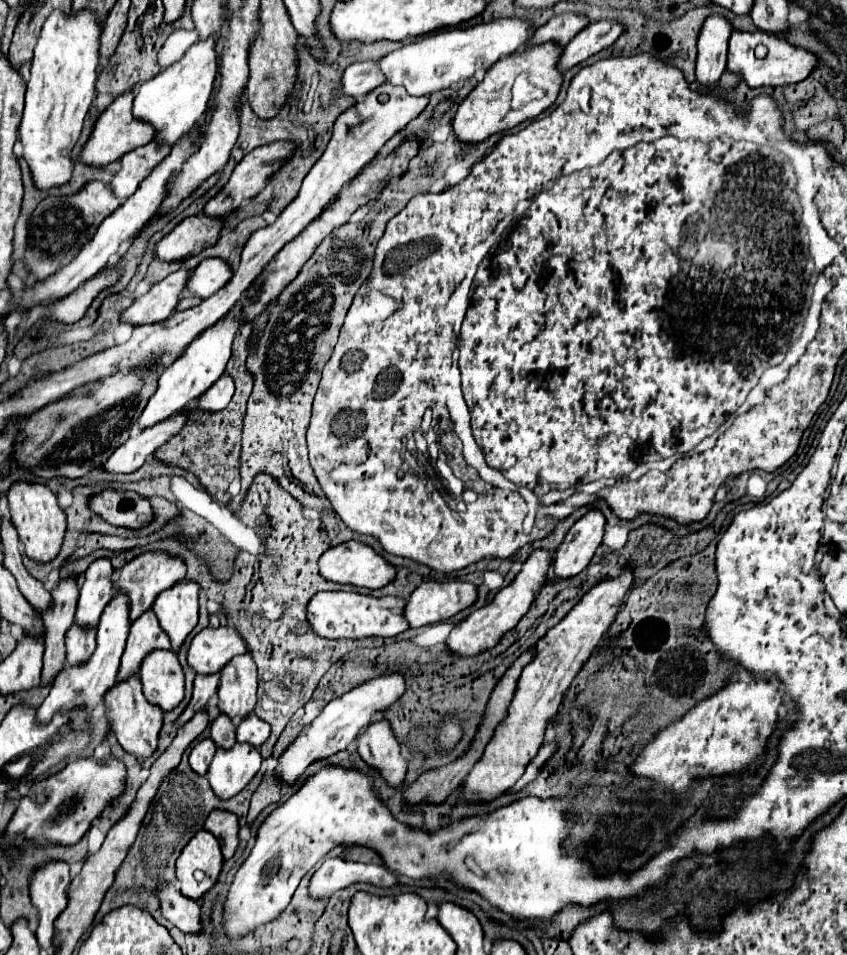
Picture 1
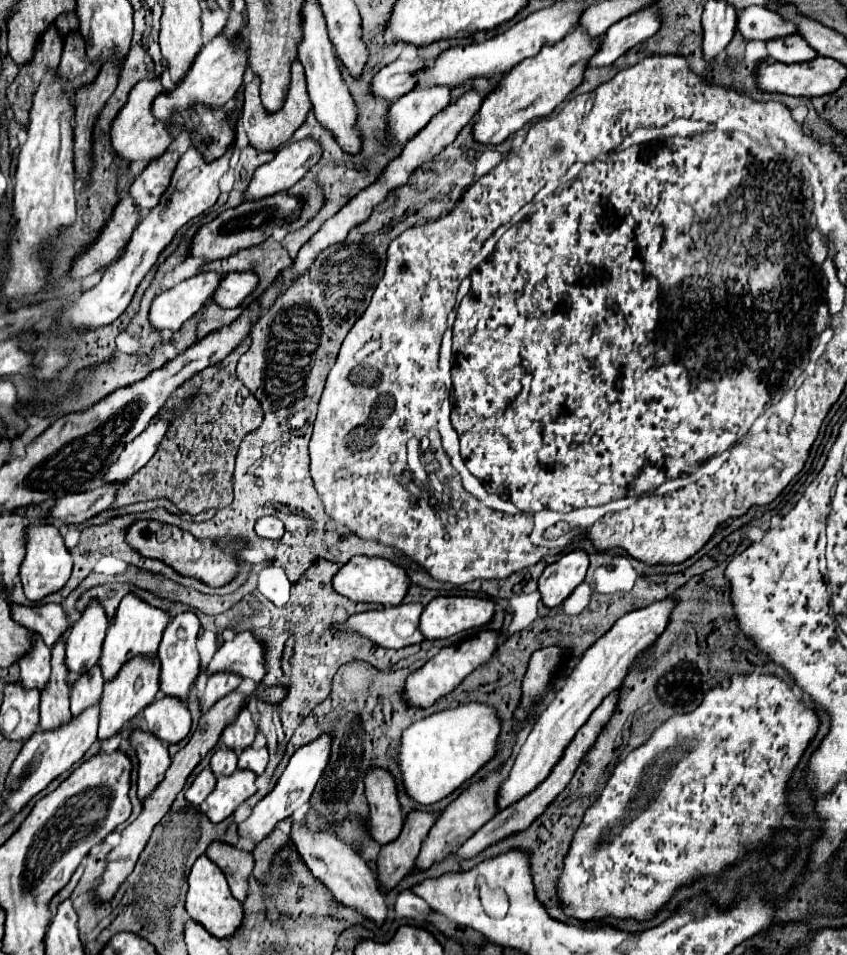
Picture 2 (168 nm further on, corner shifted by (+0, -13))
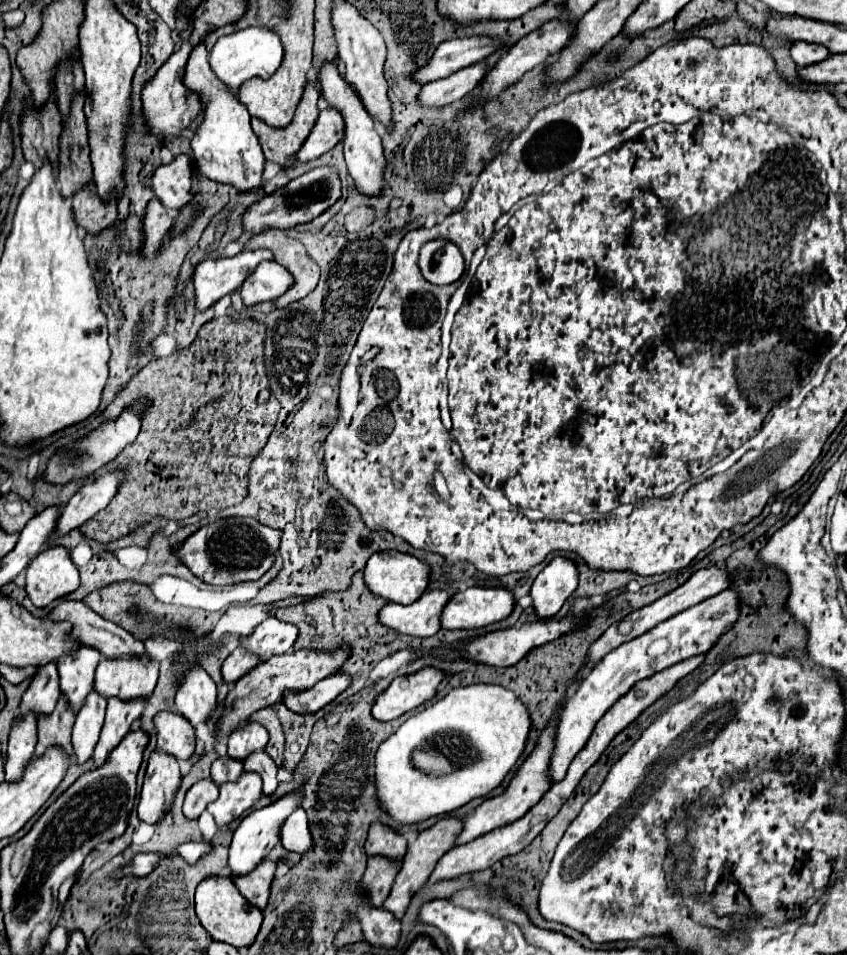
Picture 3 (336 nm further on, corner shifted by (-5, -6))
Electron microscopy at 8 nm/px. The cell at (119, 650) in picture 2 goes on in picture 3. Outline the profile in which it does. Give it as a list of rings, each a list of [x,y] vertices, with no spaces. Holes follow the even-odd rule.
[[[103,658],[97,666],[97,676],[95,676],[95,688],[99,690],[99,694],[103,694],[103,698],[121,698],[125,702],[141,698],[147,700],[157,684],[157,676],[159,676],[159,662],[157,660],[149,660],[149,658],[119,658],[119,660],[107,660]]]

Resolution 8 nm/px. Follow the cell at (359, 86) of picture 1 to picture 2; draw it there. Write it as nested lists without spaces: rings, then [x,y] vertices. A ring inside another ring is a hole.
[[[398,59],[390,65],[386,65],[384,69],[380,69],[372,83],[370,83],[370,95],[380,97],[384,101],[394,101],[398,97],[402,97],[404,93],[408,93],[410,89],[414,89],[414,71],[418,71],[420,67],[424,67],[426,63],[416,59],[416,61],[404,61]]]

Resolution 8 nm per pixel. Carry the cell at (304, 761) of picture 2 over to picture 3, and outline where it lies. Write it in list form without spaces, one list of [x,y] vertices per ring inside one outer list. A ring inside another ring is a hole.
[[[293,792],[283,796],[281,800],[273,802],[271,806],[265,806],[261,810],[253,810],[247,818],[241,820],[241,824],[237,826],[237,830],[233,832],[233,842],[229,848],[229,876],[231,878],[239,878],[243,874],[249,874],[251,870],[255,870],[255,866],[259,866],[261,860],[265,860],[271,852],[271,848],[279,842],[279,828],[283,824],[283,820],[299,806],[301,802],[301,794]]]

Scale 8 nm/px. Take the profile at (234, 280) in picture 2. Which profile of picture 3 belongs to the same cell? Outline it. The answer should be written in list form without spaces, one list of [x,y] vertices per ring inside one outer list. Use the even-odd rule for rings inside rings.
[[[261,262],[255,274],[251,274],[241,286],[241,298],[245,306],[255,306],[259,302],[271,302],[285,294],[293,286],[293,276],[277,262]]]

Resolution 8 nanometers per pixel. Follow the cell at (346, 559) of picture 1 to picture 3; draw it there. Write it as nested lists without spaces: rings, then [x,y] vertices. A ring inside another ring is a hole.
[[[385,550],[385,552],[377,552],[369,558],[367,566],[365,566],[365,582],[367,586],[377,594],[387,598],[389,602],[397,602],[397,604],[413,604],[429,586],[429,576],[431,576],[431,568],[427,562],[417,560],[415,556],[397,552],[397,550]]]

